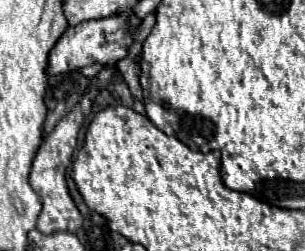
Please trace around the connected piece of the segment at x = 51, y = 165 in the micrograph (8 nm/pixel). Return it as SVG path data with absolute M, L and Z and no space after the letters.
M91 91L89 95L85 95L77 107L65 115L57 127L53 129L53 133L49 133L45 137L45 141L41 143L35 159L33 159L33 165L31 165L31 173L29 173L29 185L33 187L33 191L41 197L43 201L43 209L39 213L39 219L37 219L37 229L43 233L43 235L53 235L53 233L59 233L59 231L69 231L69 233L75 233L81 223L83 223L83 217L79 213L79 209L75 207L69 191L67 191L67 183L65 183L65 171L67 171L67 165L65 161L71 161L71 155L73 155L73 149L77 145L77 135L79 135L79 129L81 129L81 123L89 115L92 109L93 97L95 97L97 91Z

